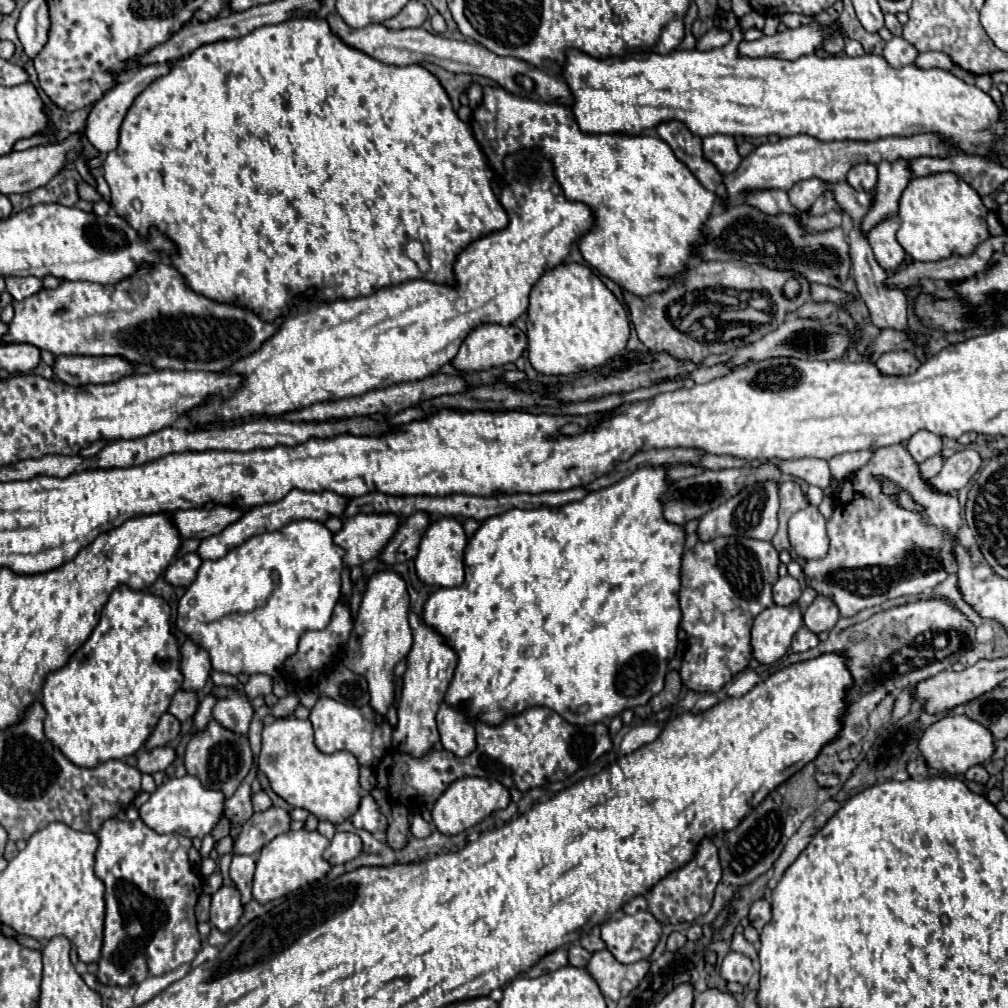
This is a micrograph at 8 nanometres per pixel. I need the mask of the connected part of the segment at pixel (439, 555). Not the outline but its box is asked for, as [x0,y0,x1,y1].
[414,518,466,588]

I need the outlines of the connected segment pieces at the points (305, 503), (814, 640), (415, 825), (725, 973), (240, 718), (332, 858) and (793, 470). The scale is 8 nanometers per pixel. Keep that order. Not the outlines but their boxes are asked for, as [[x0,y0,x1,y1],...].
[[196,490,348,560],[792,628,818,652],[410,814,432,838],[720,952,754,986],[212,688,254,734],[324,832,362,866],[778,458,832,488]]

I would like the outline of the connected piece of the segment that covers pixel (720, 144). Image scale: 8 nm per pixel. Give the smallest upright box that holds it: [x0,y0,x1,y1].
[702,134,742,176]

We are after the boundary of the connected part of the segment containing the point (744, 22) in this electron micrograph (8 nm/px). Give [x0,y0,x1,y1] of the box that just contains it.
[738,10,766,32]

